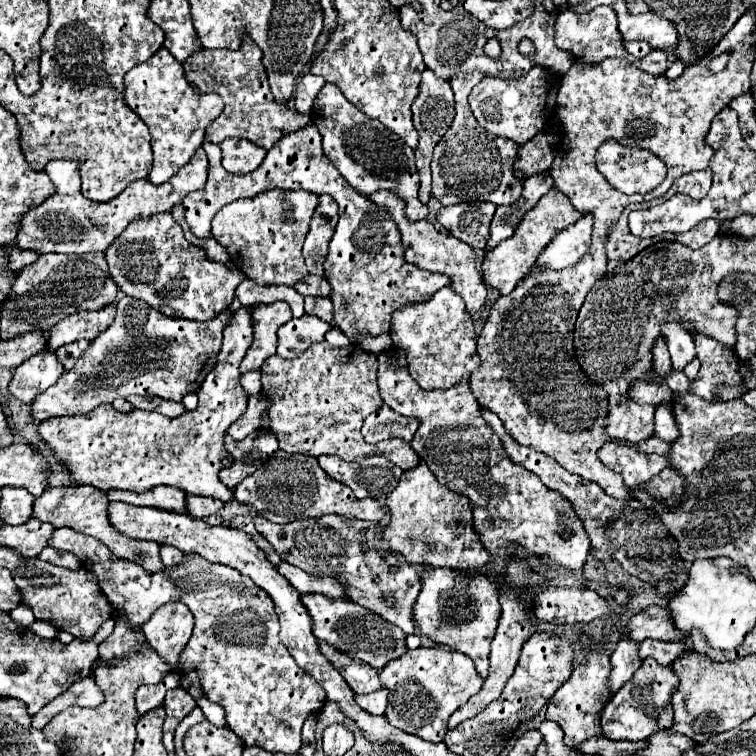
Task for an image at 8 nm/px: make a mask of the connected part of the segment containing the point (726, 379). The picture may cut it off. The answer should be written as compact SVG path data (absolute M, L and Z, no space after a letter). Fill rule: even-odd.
M696 336L696 350L698 358L702 362L700 372L694 382L690 382L690 392L704 400L712 400L716 384L740 384L742 376L738 372L738 358L734 350L720 348L712 338L708 336Z

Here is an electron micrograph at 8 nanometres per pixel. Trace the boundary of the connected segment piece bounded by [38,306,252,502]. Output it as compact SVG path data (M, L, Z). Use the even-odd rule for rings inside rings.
M242 306L234 316L228 328L224 330L224 342L218 356L216 368L206 376L198 398L198 410L184 412L178 418L168 418L158 412L134 410L132 414L120 414L110 404L100 404L84 416L62 416L62 418L48 418L38 424L38 434L46 442L46 448L70 470L70 476L76 484L90 484L98 490L132 490L132 492L146 492L154 486L174 486L184 490L186 494L196 496L210 496L228 502L232 492L220 484L218 472L226 466L232 466L232 456L224 448L224 432L228 426L240 418L246 408L248 394L240 384L240 362L252 344L252 314L250 308Z

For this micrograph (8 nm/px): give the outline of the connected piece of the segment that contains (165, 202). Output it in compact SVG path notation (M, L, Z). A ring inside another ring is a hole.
M200 148L192 156L192 160L180 168L168 182L156 186L150 180L132 182L116 200L108 204L92 204L80 192L80 168L76 160L52 160L45 172L54 180L56 194L50 196L40 208L34 208L24 216L24 228L20 228L20 236L16 236L16 244L22 250L34 250L36 254L58 252L58 254L88 254L88 252L104 252L114 238L138 218L148 218L158 212L170 212L172 206L180 204L190 192L204 188L206 184L206 152Z

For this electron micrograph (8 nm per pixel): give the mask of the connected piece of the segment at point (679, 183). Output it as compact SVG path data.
M706 168L706 170L700 170L700 172L690 172L688 176L680 176L672 188L666 192L666 196L672 196L672 194L686 194L686 196L692 196L694 200L702 200L708 190L712 186L712 170Z

